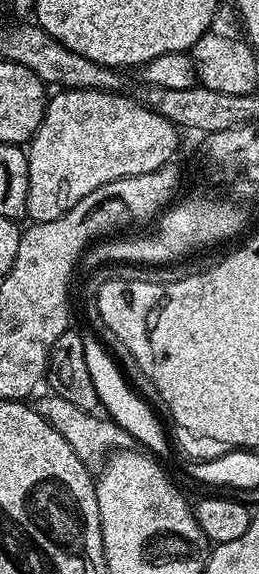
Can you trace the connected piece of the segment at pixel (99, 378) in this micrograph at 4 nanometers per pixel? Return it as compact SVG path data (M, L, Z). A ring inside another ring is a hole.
M93 334L84 335L83 343L85 364L88 365L89 376L92 377L93 388L97 391L100 407L111 421L131 437L134 443L154 457L164 460L163 458L169 454L169 448L171 449L171 440L166 427L163 428L154 410L131 388L114 358L95 337L97 336Z

